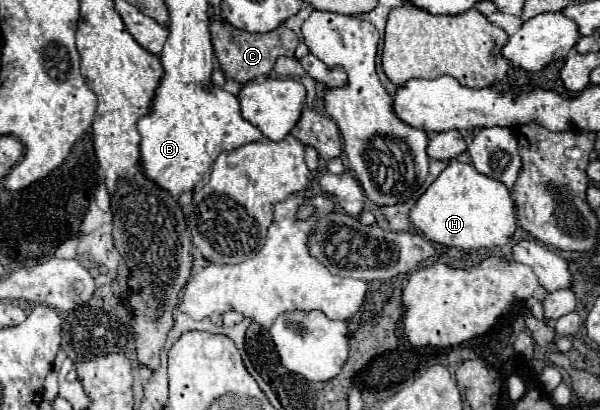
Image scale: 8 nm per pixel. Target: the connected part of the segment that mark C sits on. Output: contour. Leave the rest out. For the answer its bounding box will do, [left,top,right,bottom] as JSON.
[211,21,299,83]

